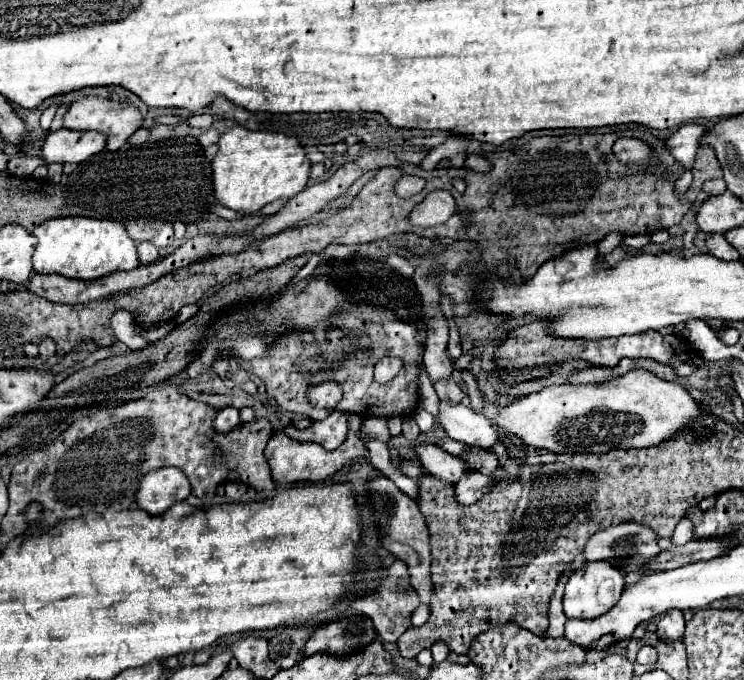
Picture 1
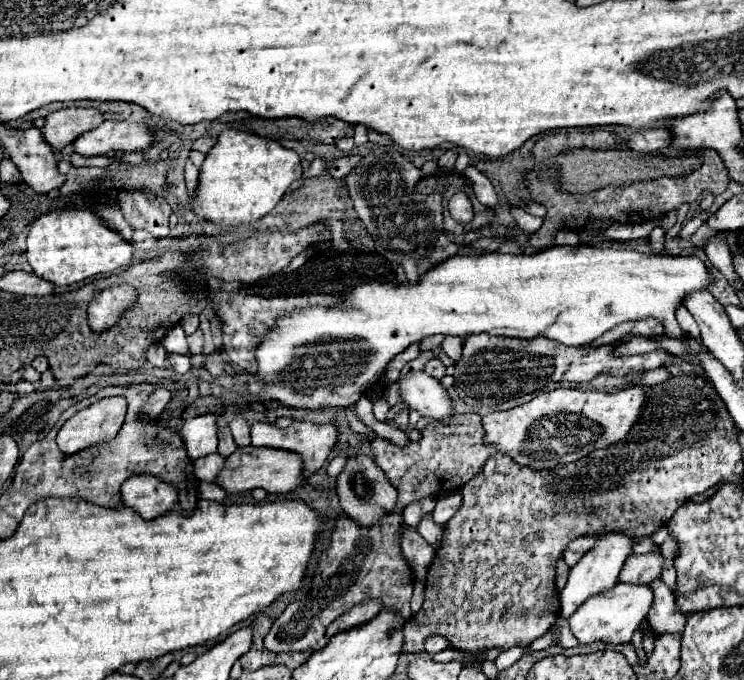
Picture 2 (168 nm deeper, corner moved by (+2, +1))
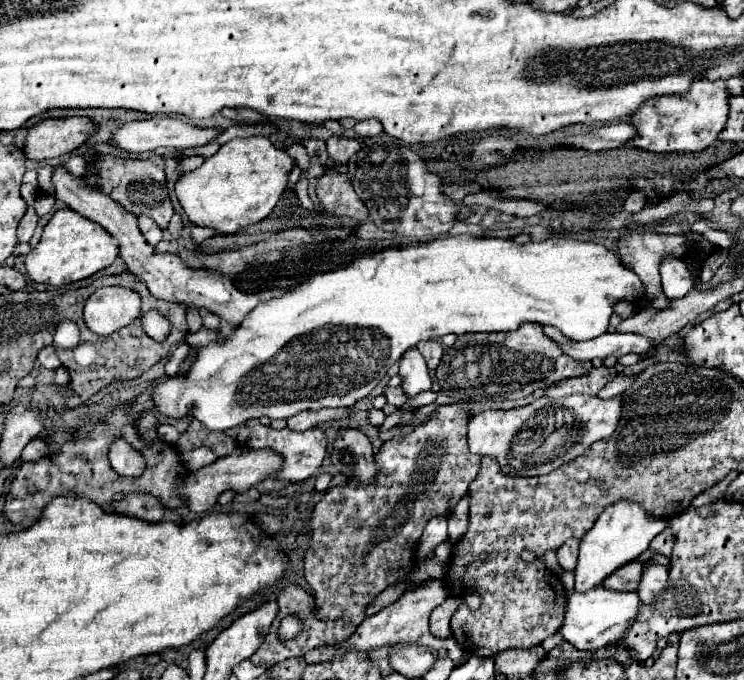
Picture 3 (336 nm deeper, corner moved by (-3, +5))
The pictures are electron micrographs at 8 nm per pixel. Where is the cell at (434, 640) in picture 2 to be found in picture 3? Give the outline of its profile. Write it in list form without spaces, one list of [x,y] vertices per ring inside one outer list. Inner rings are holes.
[[[448,596],[444,604],[440,604],[438,608],[432,610],[430,614],[430,632],[438,638],[448,638],[452,632],[450,632],[450,618],[454,614],[454,610],[460,606],[460,598],[456,596]]]

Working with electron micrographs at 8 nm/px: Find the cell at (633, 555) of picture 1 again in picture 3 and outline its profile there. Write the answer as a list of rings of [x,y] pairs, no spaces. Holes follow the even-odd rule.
[[[570,538],[570,540],[566,540],[566,542],[556,550],[560,568],[564,568],[564,570],[574,570],[574,568],[576,568],[578,546],[580,546],[580,540],[578,540],[578,538]]]

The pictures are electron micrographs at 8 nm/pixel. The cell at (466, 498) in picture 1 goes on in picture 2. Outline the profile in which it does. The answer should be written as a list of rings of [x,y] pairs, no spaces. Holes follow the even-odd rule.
[[[453,490],[453,492],[445,494],[445,496],[441,496],[441,498],[437,500],[435,510],[433,510],[433,520],[435,520],[437,524],[443,526],[443,524],[445,524],[445,522],[459,510],[461,502],[463,502],[461,490]]]

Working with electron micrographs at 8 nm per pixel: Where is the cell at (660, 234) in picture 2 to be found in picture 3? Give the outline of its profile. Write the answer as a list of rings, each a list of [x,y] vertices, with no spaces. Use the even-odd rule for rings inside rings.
[[[626,232],[618,238],[616,242],[616,254],[620,258],[620,262],[630,268],[632,272],[638,274],[638,278],[642,280],[644,284],[644,290],[646,290],[646,296],[652,298],[652,306],[654,308],[664,308],[668,306],[668,298],[664,296],[662,292],[662,286],[660,286],[660,262],[662,262],[662,256],[668,256],[668,254],[674,254],[678,258],[684,256],[686,248],[690,246],[692,242],[686,240],[684,236],[672,236],[672,234],[654,234],[654,232]]]

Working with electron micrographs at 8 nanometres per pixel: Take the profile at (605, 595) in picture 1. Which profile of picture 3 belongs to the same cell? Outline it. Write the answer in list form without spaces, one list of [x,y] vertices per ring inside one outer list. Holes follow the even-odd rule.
[[[620,500],[608,506],[590,532],[580,540],[580,554],[578,554],[578,566],[576,566],[576,592],[586,592],[590,588],[596,588],[602,584],[606,576],[610,576],[620,566],[636,560],[650,542],[668,526],[666,518],[652,516],[644,506],[630,500]]]

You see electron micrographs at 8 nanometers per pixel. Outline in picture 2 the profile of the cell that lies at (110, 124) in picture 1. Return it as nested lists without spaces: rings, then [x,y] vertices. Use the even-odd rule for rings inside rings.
[[[61,108],[47,114],[43,126],[43,136],[51,148],[61,150],[71,144],[75,136],[97,128],[105,118],[97,108]]]

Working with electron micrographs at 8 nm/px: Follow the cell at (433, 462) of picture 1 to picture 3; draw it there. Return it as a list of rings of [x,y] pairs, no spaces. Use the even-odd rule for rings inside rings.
[[[336,408],[336,410],[306,410],[306,412],[300,412],[292,418],[288,418],[288,426],[292,430],[306,430],[306,428],[312,428],[314,424],[322,424],[322,422],[328,422],[328,420],[340,420],[346,416],[346,408]]]

